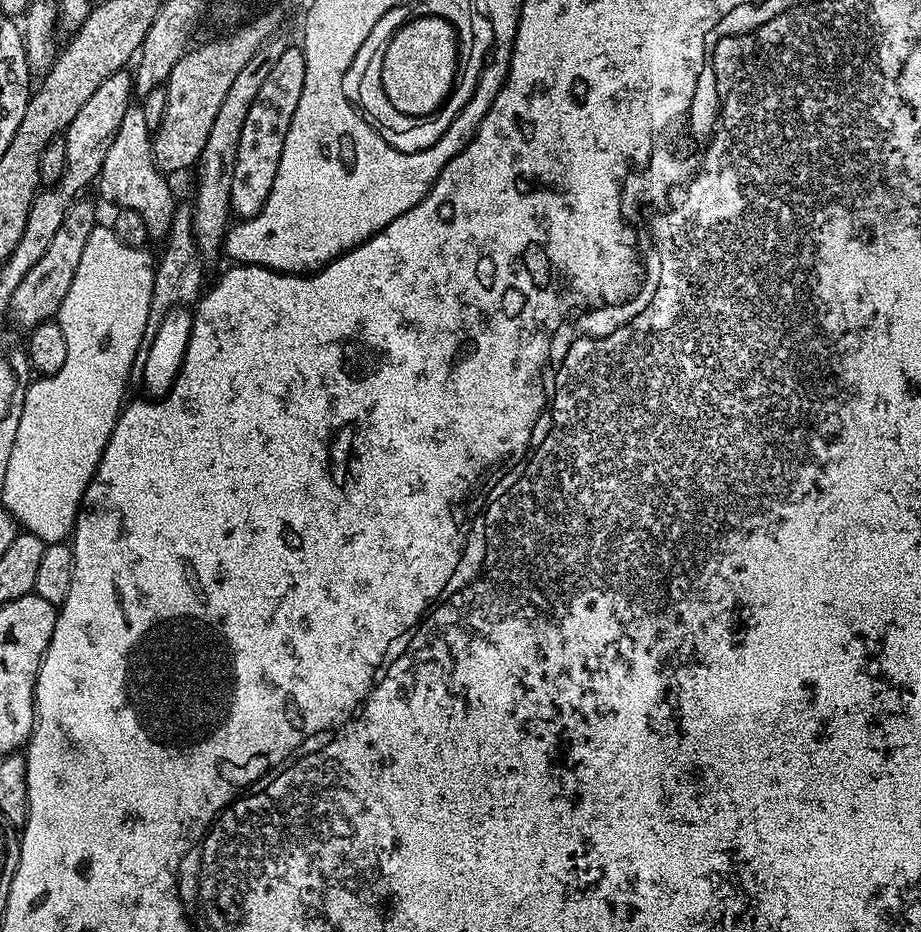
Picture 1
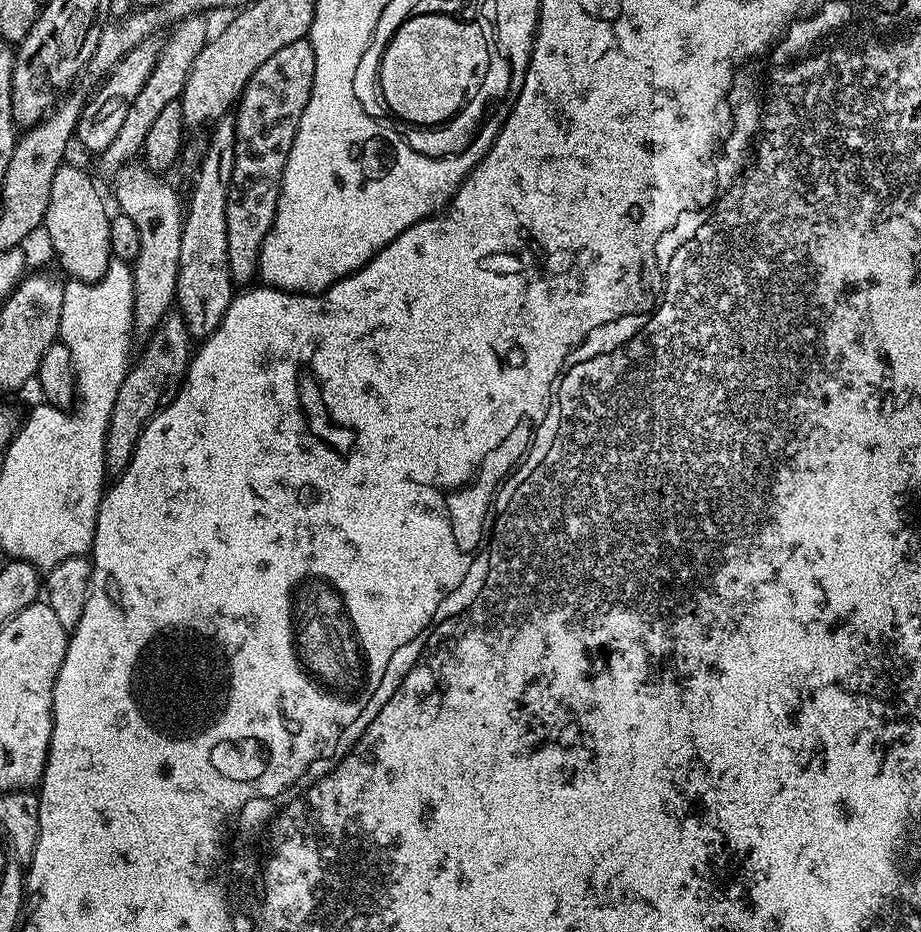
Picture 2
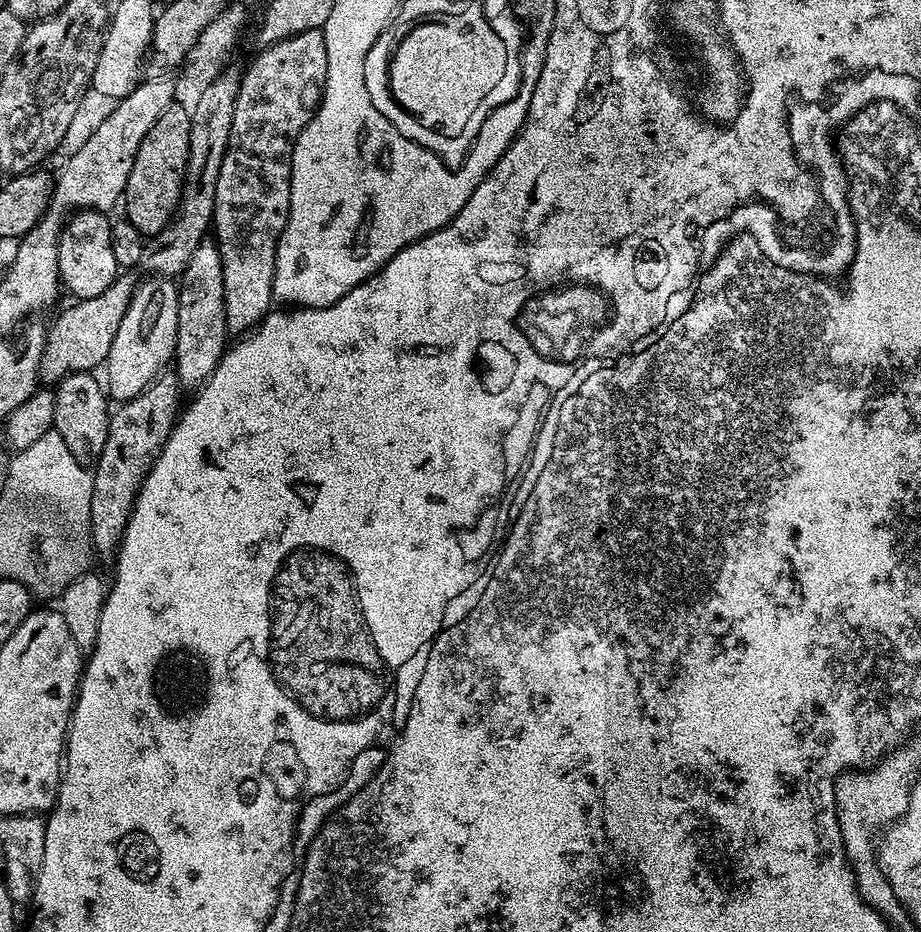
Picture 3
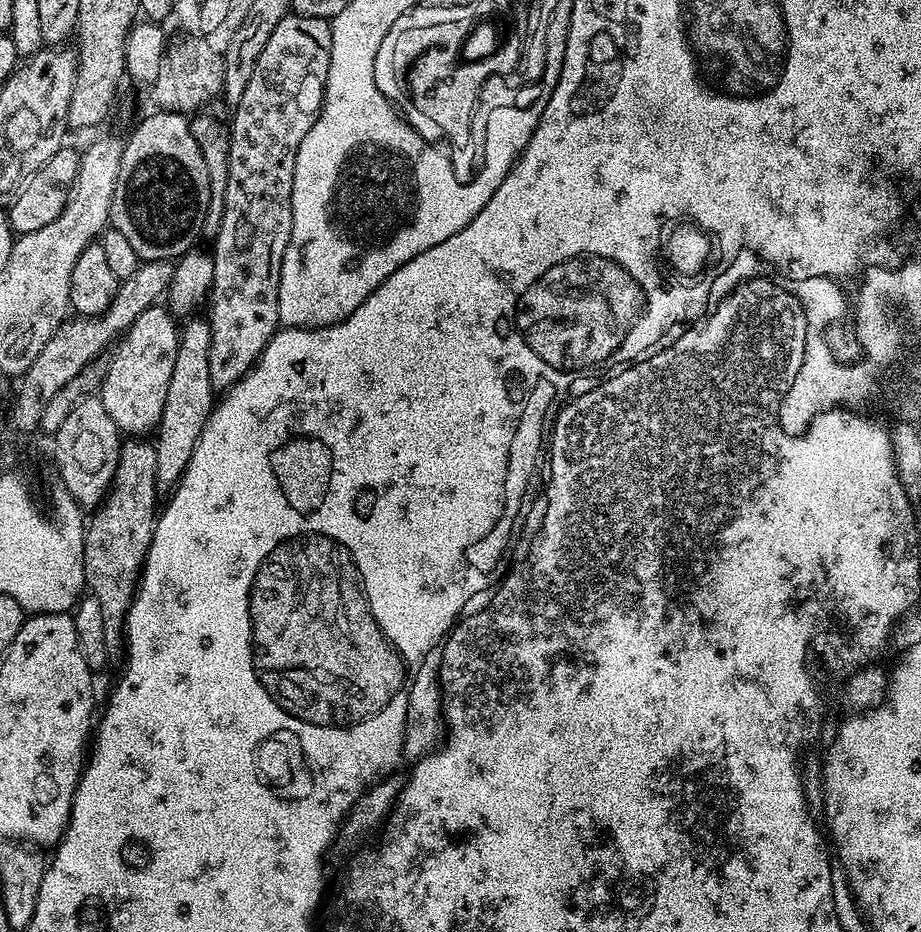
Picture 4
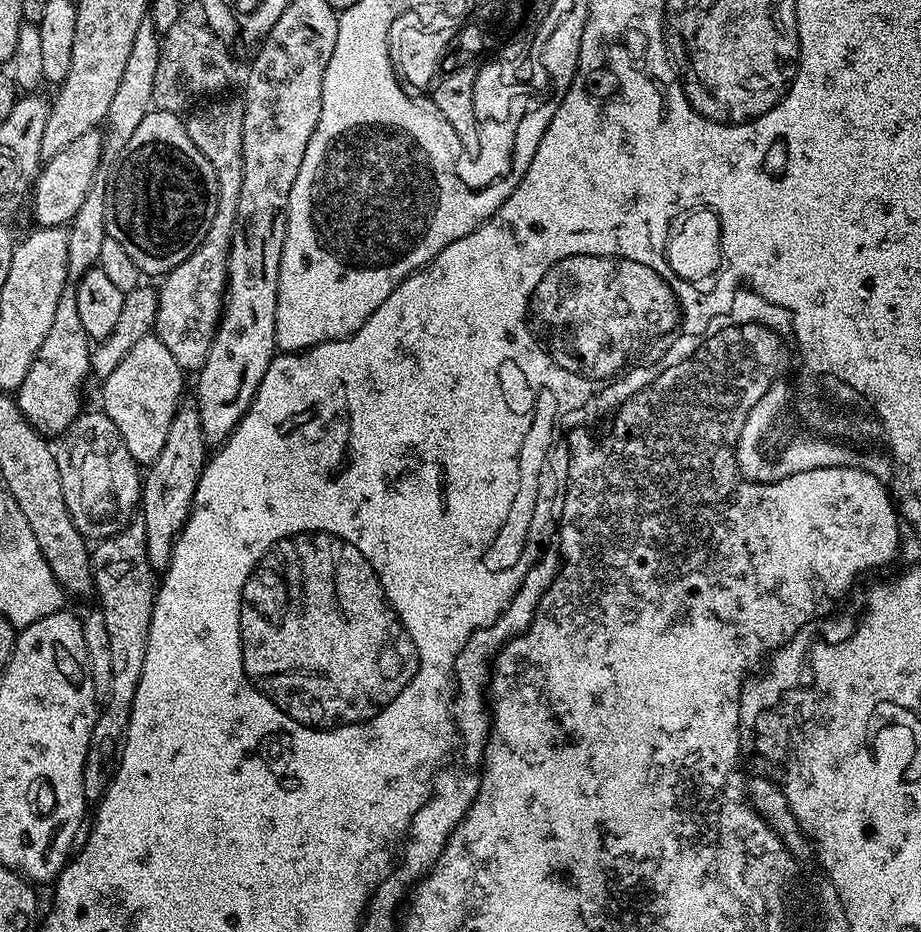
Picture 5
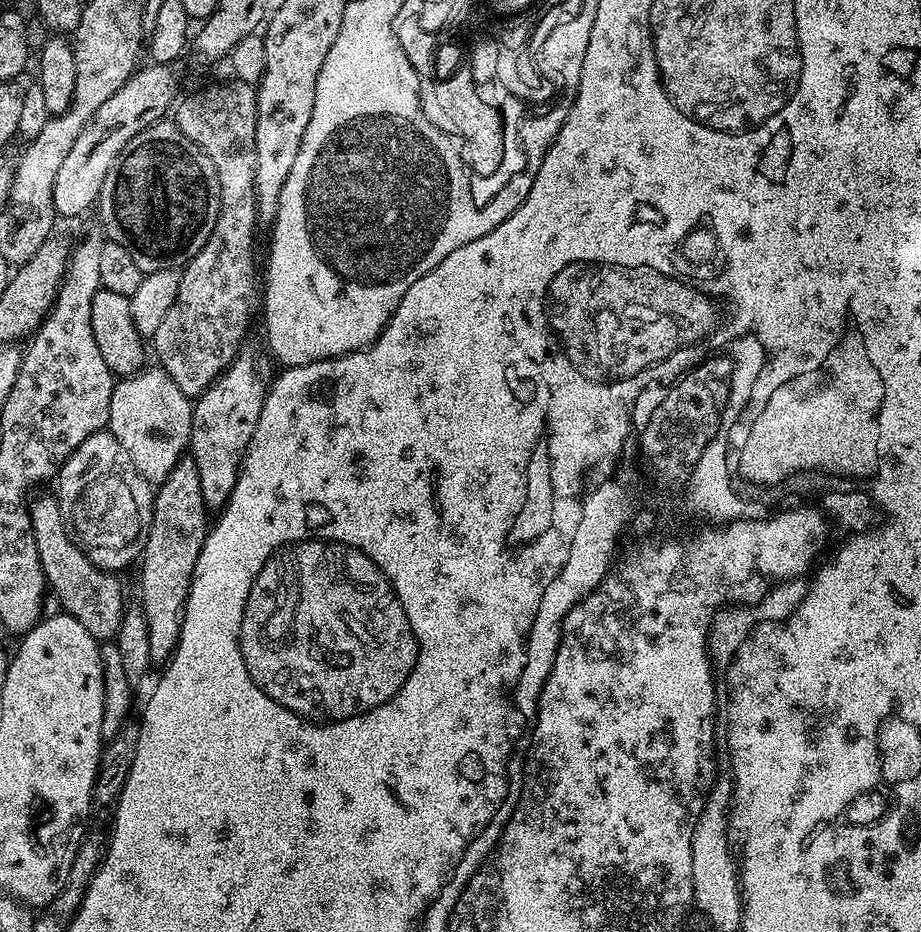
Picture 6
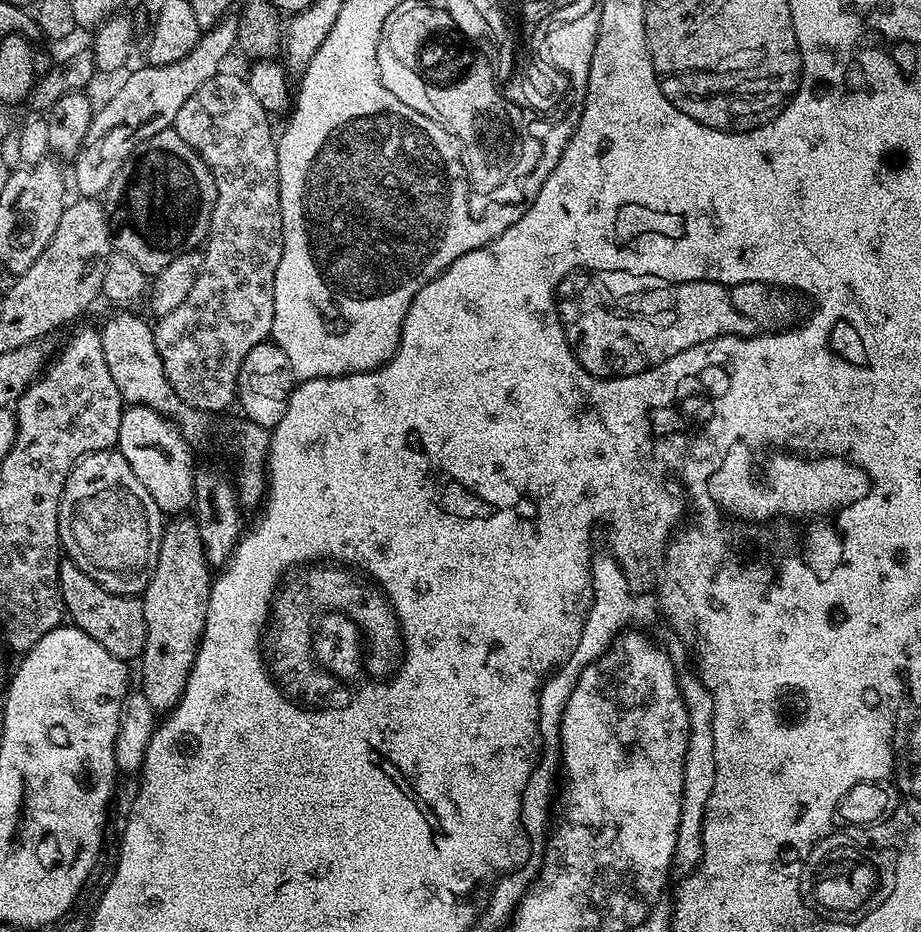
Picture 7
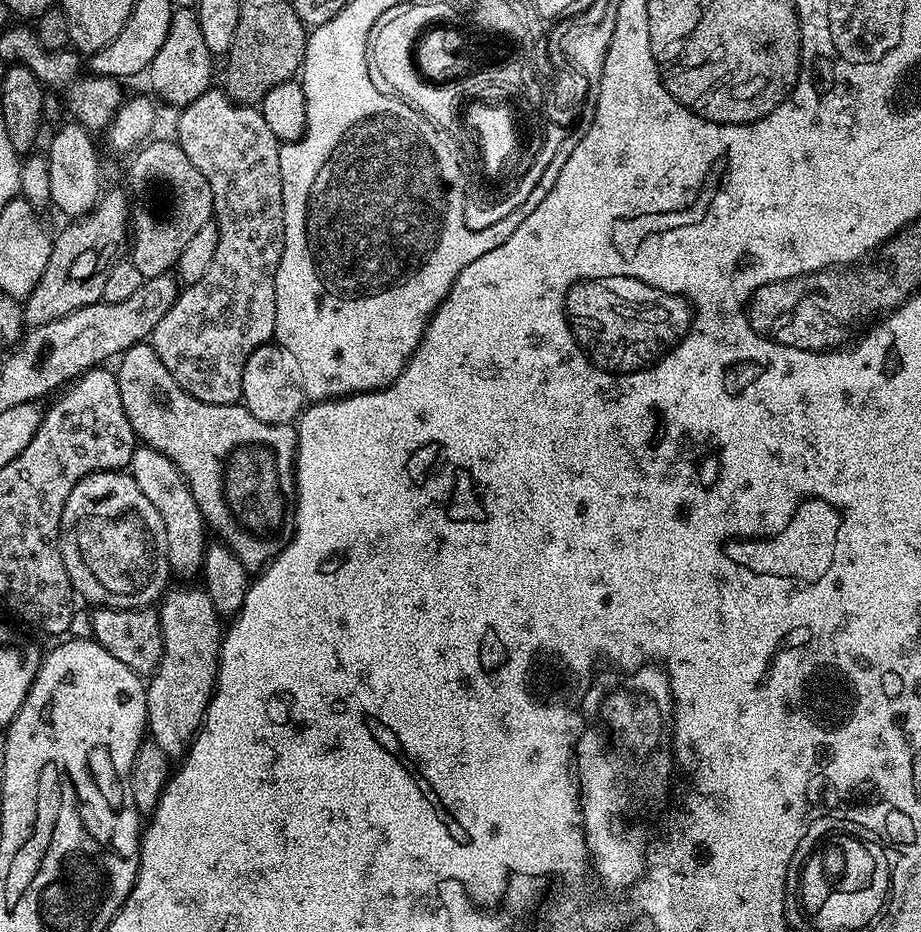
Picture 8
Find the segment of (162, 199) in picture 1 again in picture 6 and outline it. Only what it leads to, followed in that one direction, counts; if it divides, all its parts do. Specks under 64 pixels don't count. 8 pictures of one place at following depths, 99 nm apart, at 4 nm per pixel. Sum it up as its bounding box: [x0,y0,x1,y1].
[107,366,192,485]

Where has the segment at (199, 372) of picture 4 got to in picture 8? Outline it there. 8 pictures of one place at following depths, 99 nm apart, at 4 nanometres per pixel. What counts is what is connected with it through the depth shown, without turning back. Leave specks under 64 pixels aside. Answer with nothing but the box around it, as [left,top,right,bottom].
[146,587,222,758]

